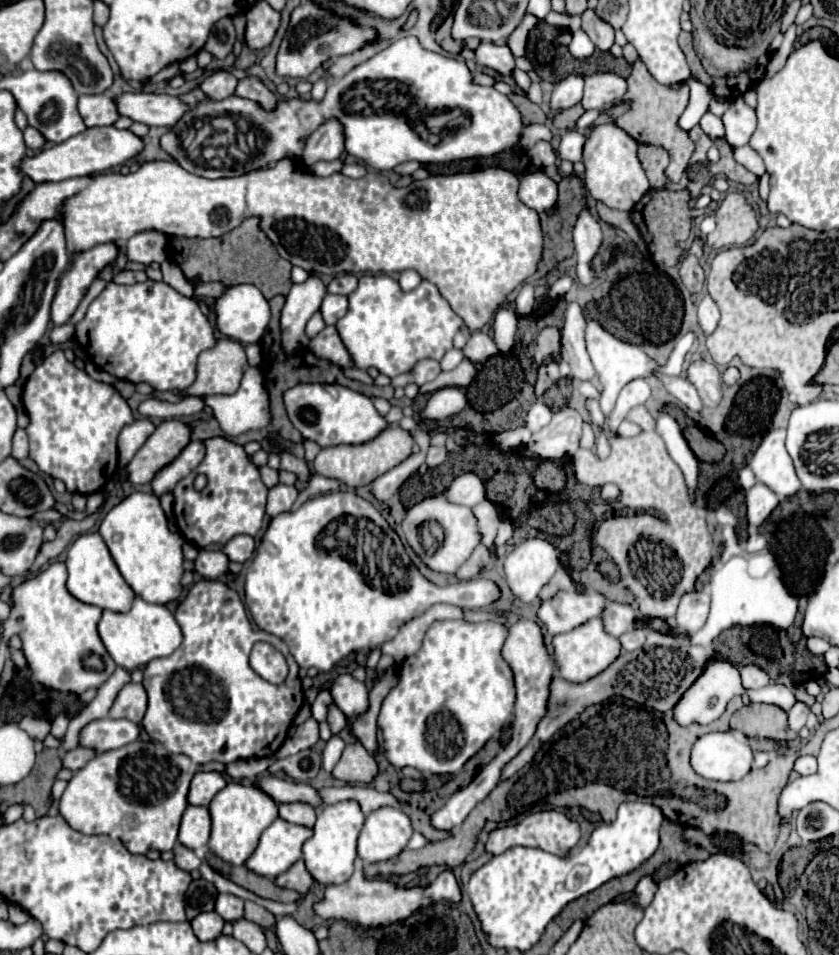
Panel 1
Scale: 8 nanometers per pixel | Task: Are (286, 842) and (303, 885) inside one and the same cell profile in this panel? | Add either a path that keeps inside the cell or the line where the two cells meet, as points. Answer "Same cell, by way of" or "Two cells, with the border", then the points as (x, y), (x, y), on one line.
Two cells, with the border (274, 880), (278, 875), (281, 875), (294, 865), (296, 861), (303, 858)

